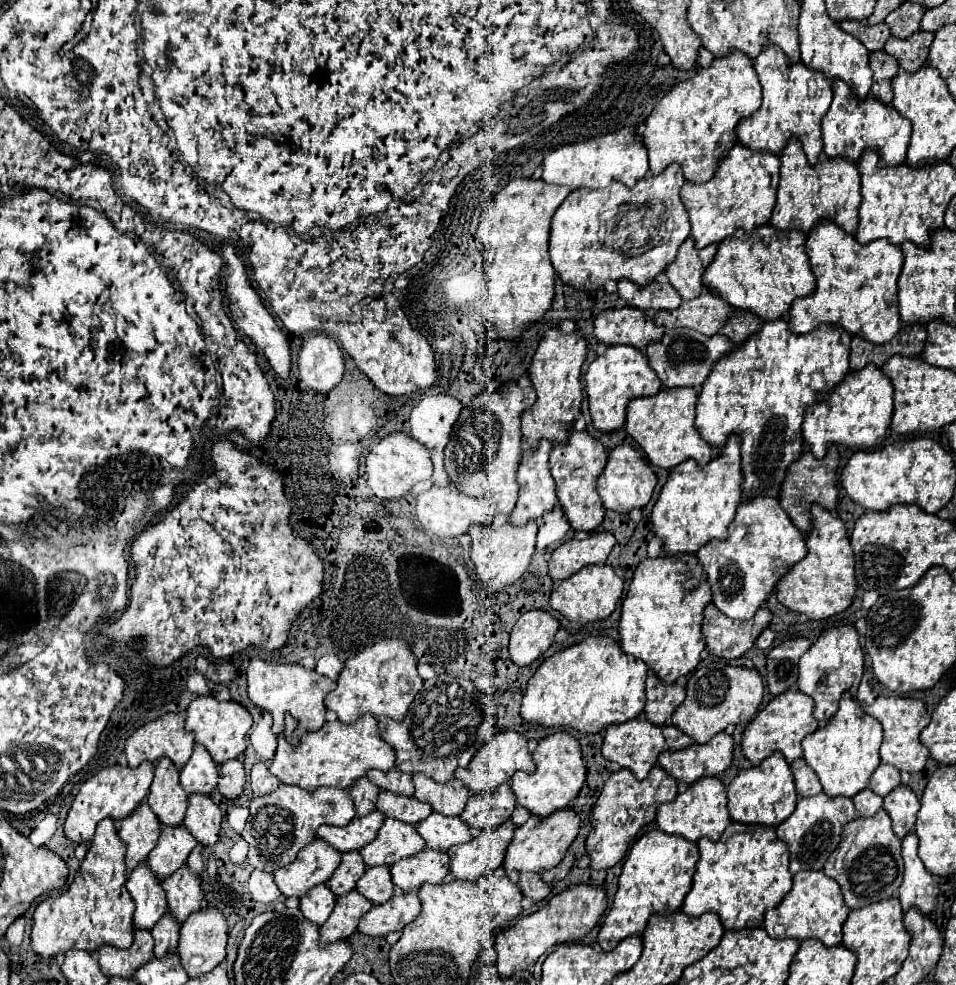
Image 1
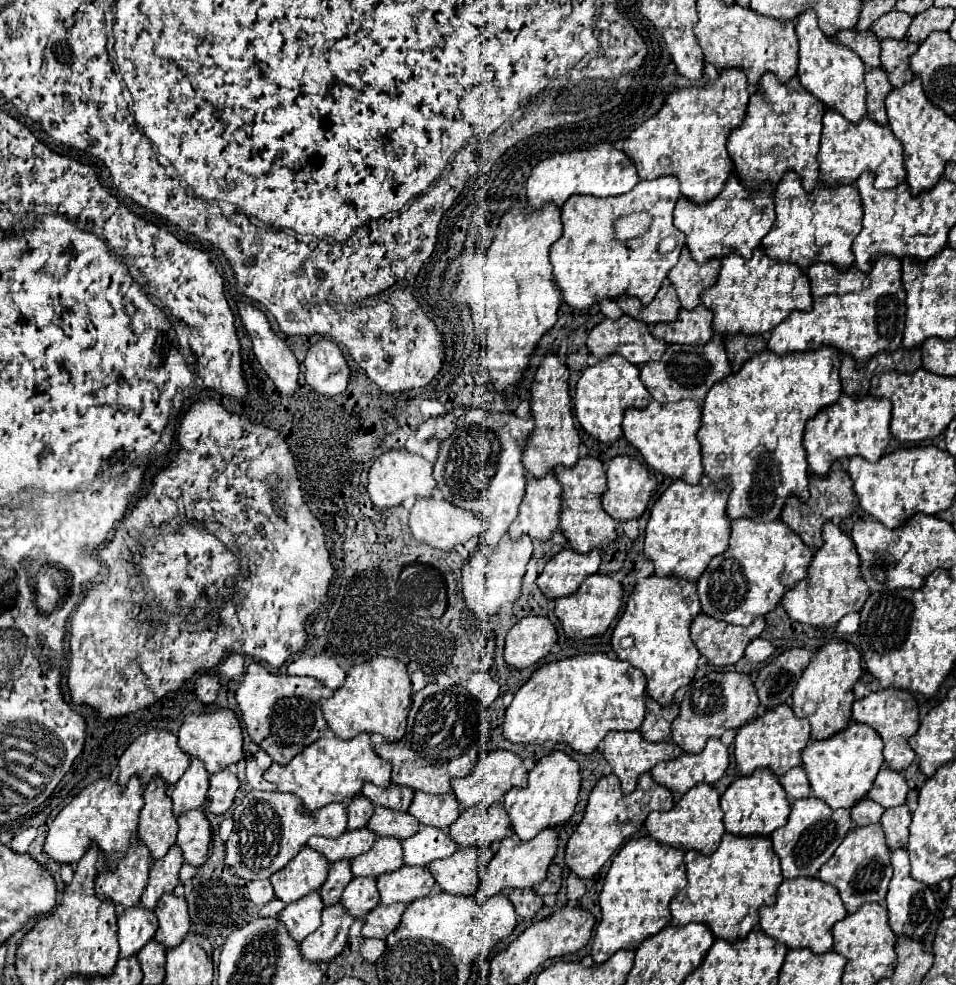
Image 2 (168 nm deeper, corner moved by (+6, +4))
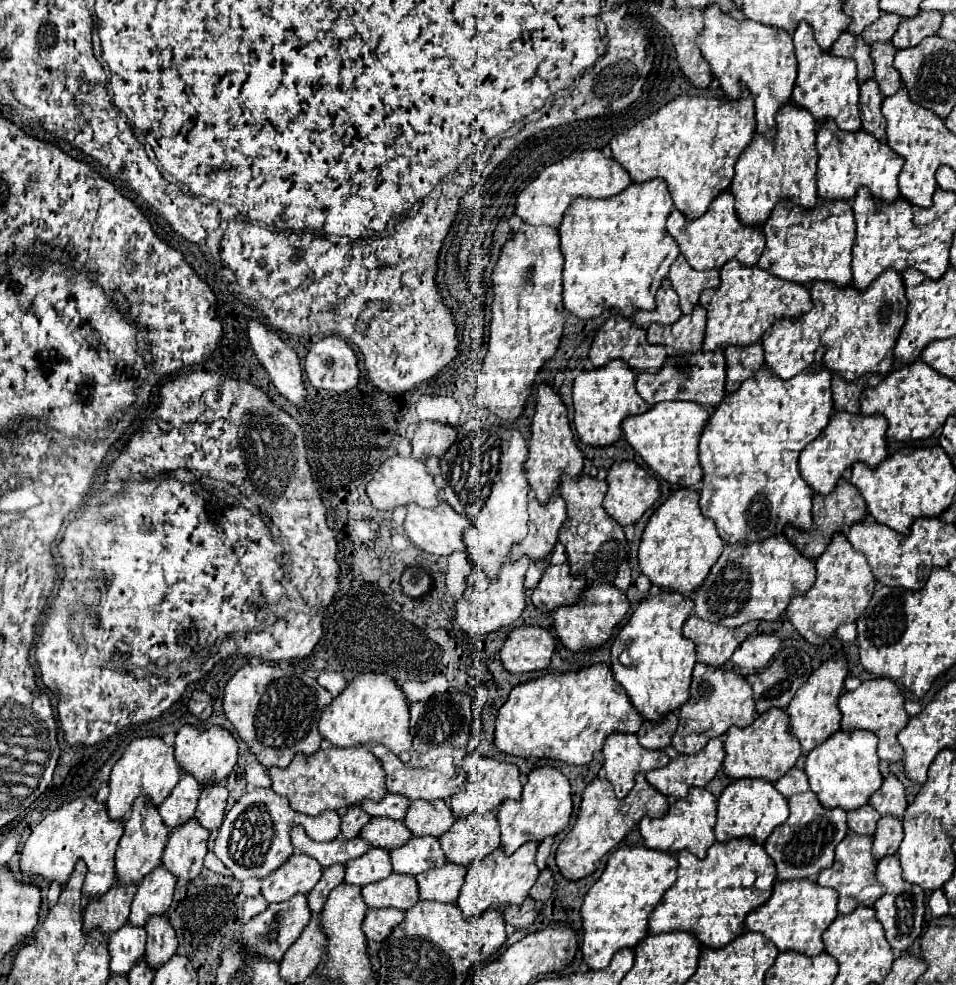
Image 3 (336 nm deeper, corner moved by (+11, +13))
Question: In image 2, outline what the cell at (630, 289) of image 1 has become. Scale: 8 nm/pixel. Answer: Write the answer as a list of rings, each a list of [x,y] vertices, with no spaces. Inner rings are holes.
[[[663,285],[659,289],[657,297],[649,305],[641,305],[641,301],[637,301],[637,297],[621,297],[621,301],[617,301],[617,305],[621,307],[621,311],[625,315],[629,315],[637,321],[643,321],[647,325],[673,323],[681,309],[681,303],[677,299],[673,285]]]

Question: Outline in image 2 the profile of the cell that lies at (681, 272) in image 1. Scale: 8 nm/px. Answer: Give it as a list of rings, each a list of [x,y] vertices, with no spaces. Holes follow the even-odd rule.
[[[683,249],[679,263],[669,271],[669,281],[675,287],[681,307],[683,309],[695,309],[701,303],[701,293],[715,285],[715,277],[719,275],[719,267],[709,267],[705,265],[697,265],[693,261],[693,257],[689,257],[689,251]]]

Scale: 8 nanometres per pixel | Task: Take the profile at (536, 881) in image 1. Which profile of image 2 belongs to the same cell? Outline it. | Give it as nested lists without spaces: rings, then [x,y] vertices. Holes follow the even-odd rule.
[[[513,891],[509,895],[509,901],[513,903],[517,915],[525,921],[533,919],[537,915],[537,911],[543,907],[543,899],[537,897],[535,891]]]

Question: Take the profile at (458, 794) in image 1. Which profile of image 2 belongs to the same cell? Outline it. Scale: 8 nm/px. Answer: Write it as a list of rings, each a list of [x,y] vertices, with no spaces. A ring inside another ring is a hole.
[[[415,793],[409,813],[421,825],[449,829],[449,825],[459,817],[459,805],[451,793],[443,797],[429,797],[427,793]]]

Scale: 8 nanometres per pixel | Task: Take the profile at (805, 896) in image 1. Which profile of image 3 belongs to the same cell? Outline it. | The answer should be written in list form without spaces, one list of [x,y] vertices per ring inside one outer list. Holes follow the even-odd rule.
[[[776,880],[774,892],[768,902],[754,908],[746,916],[746,930],[760,932],[776,944],[778,950],[796,950],[806,956],[816,956],[824,952],[822,932],[838,916],[836,910],[838,892],[834,888],[824,888],[812,880]]]

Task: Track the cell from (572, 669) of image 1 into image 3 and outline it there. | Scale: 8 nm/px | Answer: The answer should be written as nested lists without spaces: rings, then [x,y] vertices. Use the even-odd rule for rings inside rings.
[[[592,664],[576,672],[558,672],[528,680],[512,688],[506,704],[498,710],[494,744],[500,752],[510,756],[538,756],[538,758],[558,758],[568,764],[588,764],[596,750],[602,750],[604,740],[612,732],[636,734],[642,724],[642,716],[636,712],[622,684],[612,676],[608,664]]]

